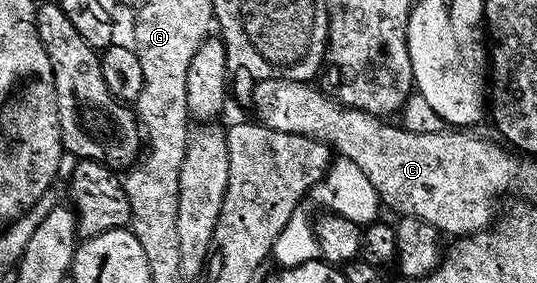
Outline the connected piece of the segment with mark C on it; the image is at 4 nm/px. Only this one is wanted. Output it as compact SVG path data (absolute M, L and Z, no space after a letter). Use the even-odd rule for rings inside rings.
M299 80L260 81L251 97L252 103L257 103L260 123L274 132L292 132L295 136L310 136L312 140L328 144L338 157L355 162L355 166L367 174L367 182L375 186L378 201L384 207L386 204L394 208L401 216L423 218L423 222L431 222L431 226L435 226L446 237L472 236L474 232L486 231L494 223L493 207L497 204L497 195L501 188L515 183L521 172L517 165L518 157L512 151L506 150L500 143L488 144L477 136L468 136L470 133L465 130L408 132L405 128L385 124L389 122L382 117L348 107L326 96L324 91L316 87L309 87L313 86Z

